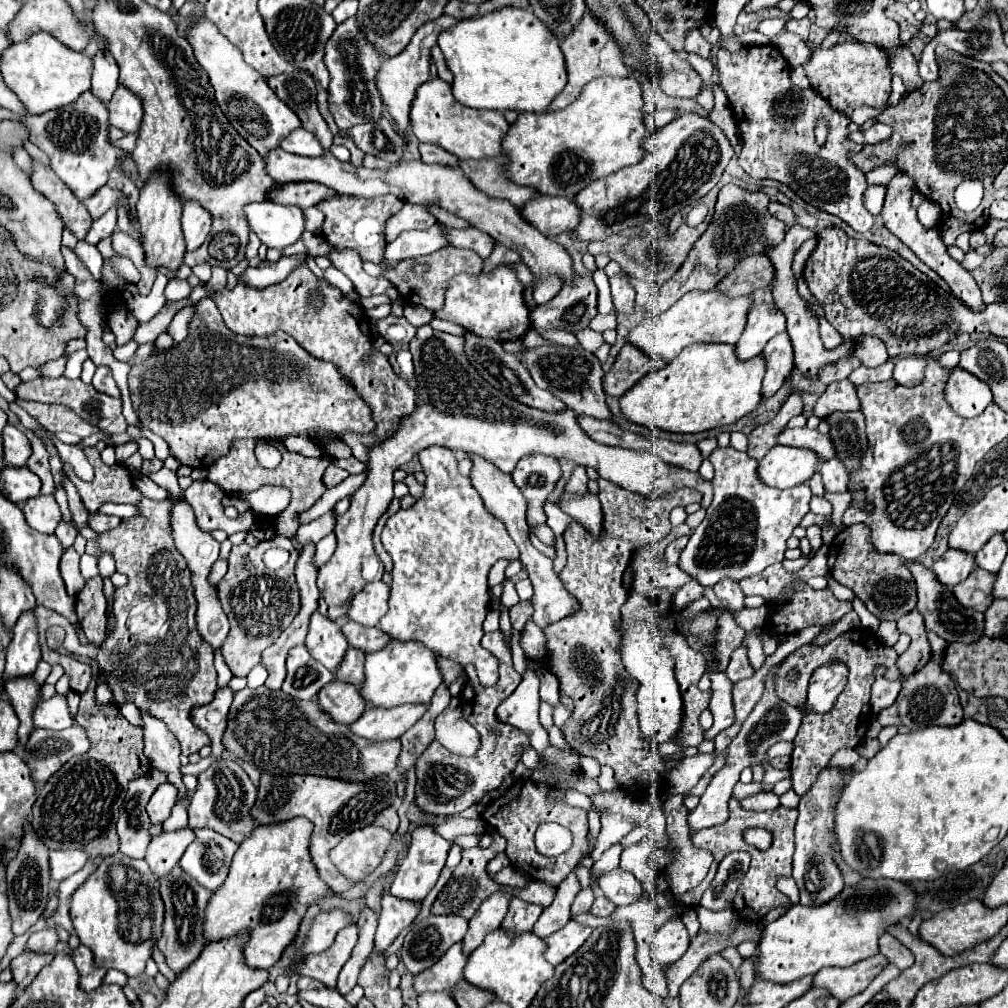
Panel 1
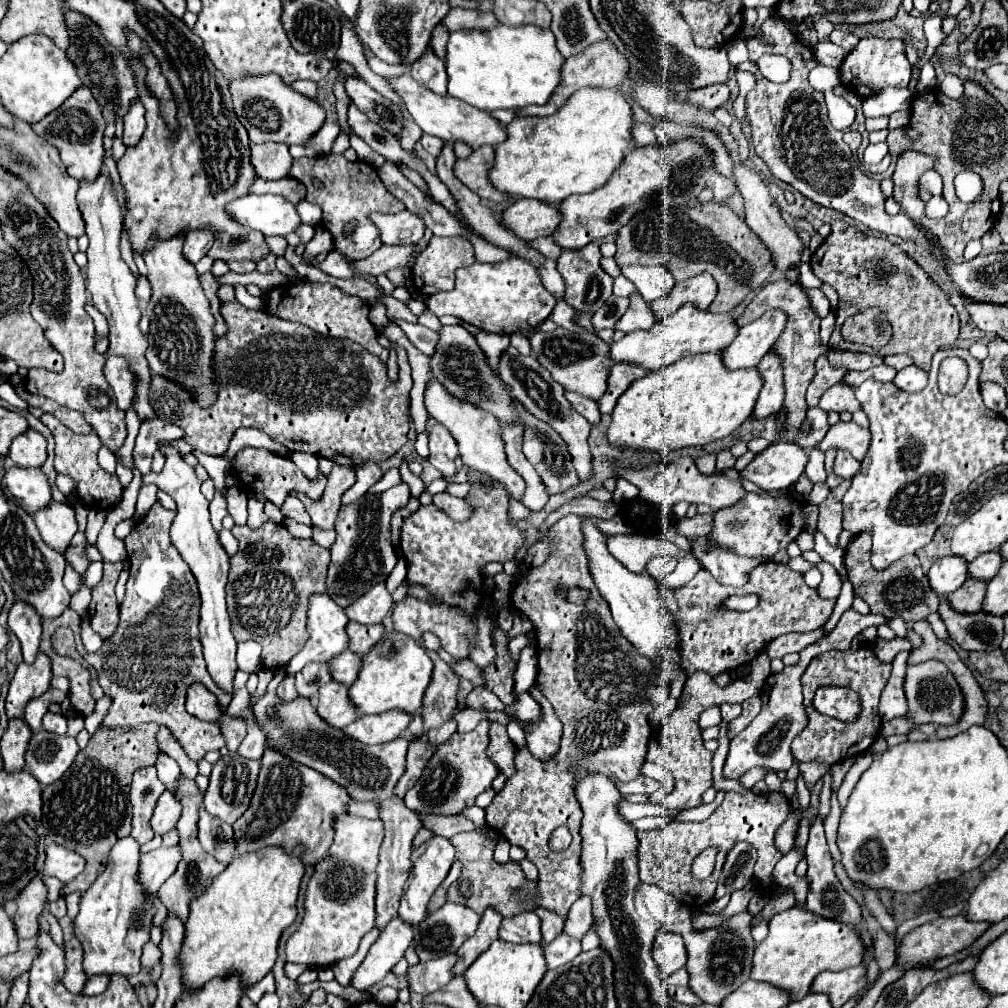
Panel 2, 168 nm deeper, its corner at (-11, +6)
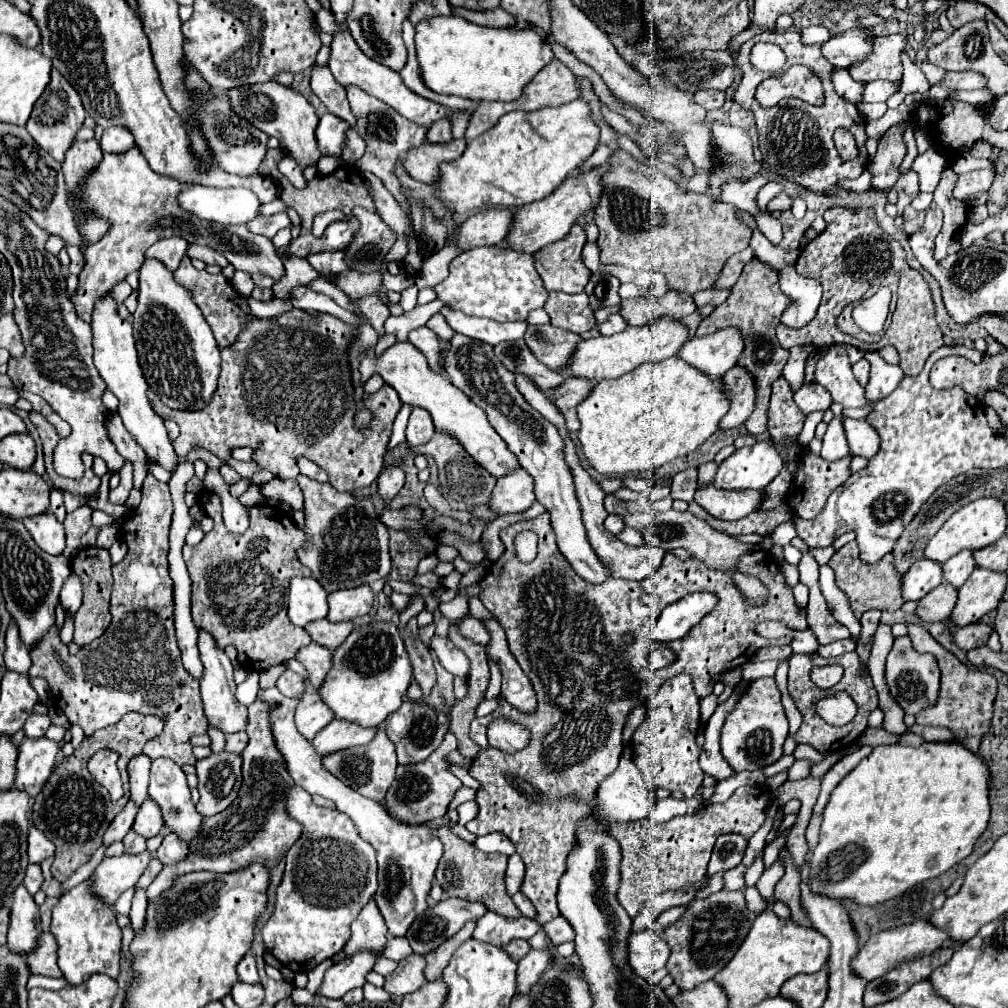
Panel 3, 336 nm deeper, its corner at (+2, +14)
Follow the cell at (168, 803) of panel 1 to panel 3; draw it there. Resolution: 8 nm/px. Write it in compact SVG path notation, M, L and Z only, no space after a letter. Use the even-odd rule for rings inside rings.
M147 798L141 804L141 808L135 816L135 822L133 822L133 828L135 828L137 834L151 838L151 836L157 836L163 830L165 822L163 822L163 816L161 816L161 808L157 808L157 806L159 804L151 798Z

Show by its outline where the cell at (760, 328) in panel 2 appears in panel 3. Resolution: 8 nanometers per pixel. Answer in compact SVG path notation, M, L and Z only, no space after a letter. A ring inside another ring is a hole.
M723 328L715 334L691 338L683 348L681 356L701 372L721 378L729 368L733 368L745 350L743 334L739 328Z

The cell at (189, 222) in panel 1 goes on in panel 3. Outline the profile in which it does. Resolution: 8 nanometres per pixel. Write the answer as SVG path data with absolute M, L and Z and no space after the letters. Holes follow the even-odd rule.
M171 236L171 238L163 238L159 242L155 242L149 252L147 258L157 258L161 262L165 262L167 268L177 270L181 264L181 258L187 254L189 242L181 236Z

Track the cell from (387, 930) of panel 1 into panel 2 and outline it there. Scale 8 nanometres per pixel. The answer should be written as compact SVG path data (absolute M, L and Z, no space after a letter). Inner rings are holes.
M394 918L378 936L378 940L370 946L364 962L356 968L352 976L352 988L366 992L368 988L380 984L394 968L394 964L400 962L412 938L412 928L400 918Z

